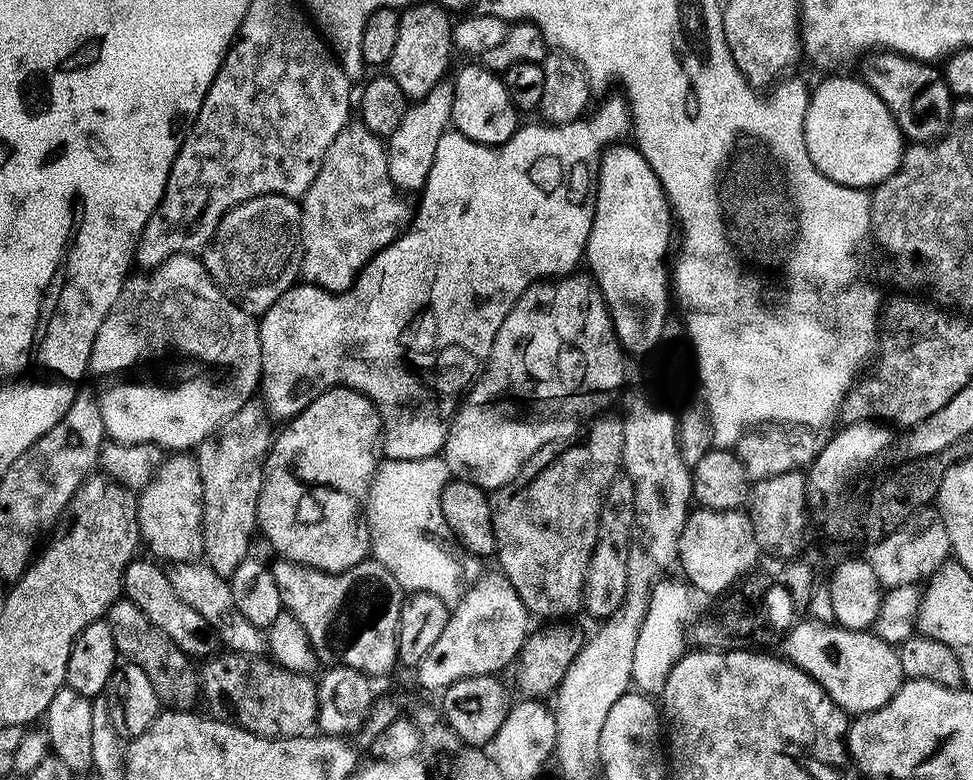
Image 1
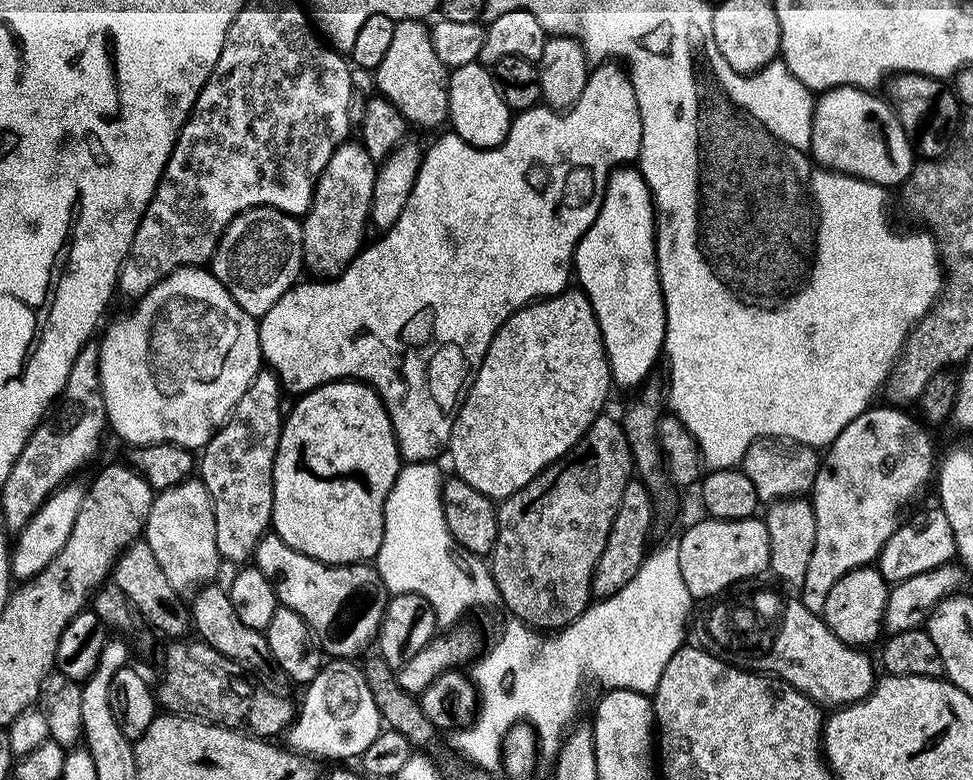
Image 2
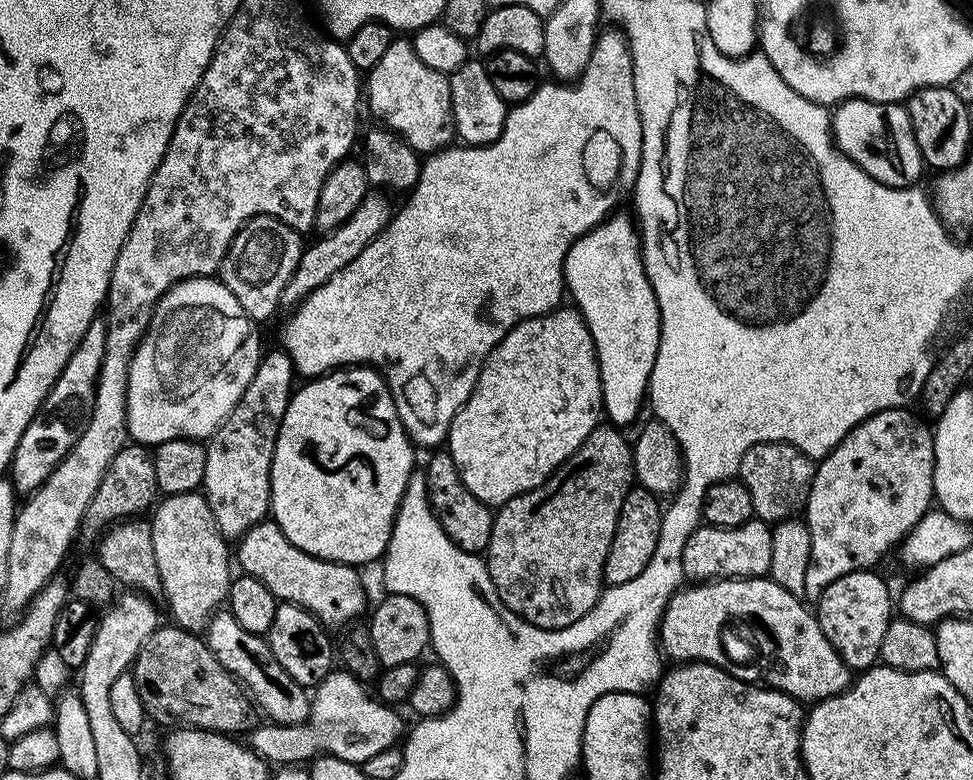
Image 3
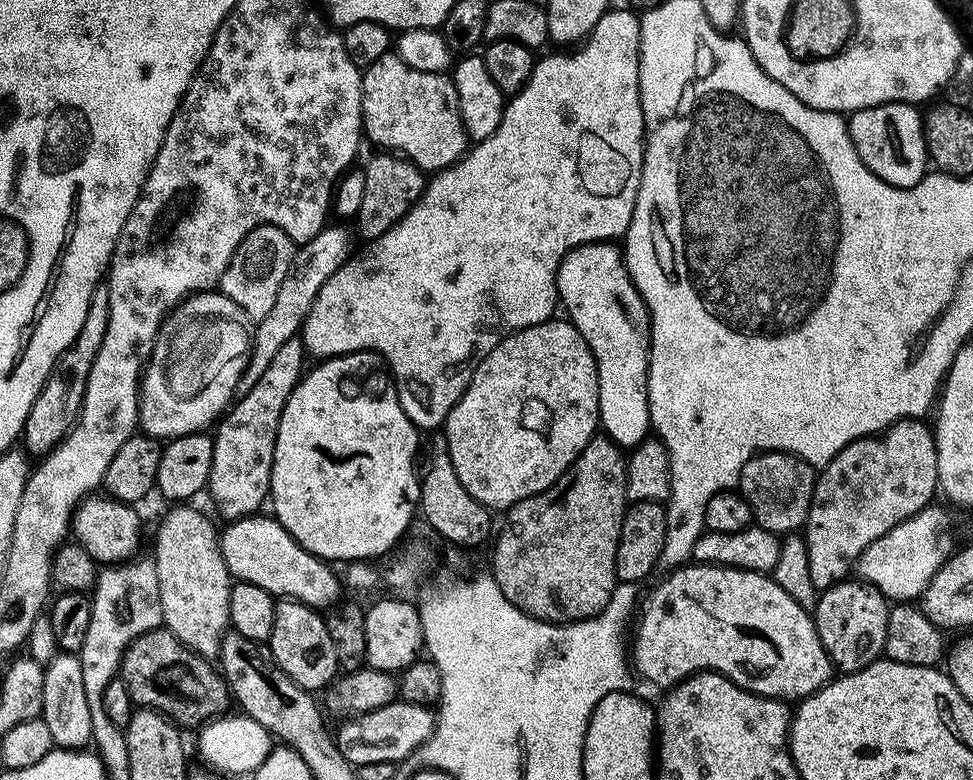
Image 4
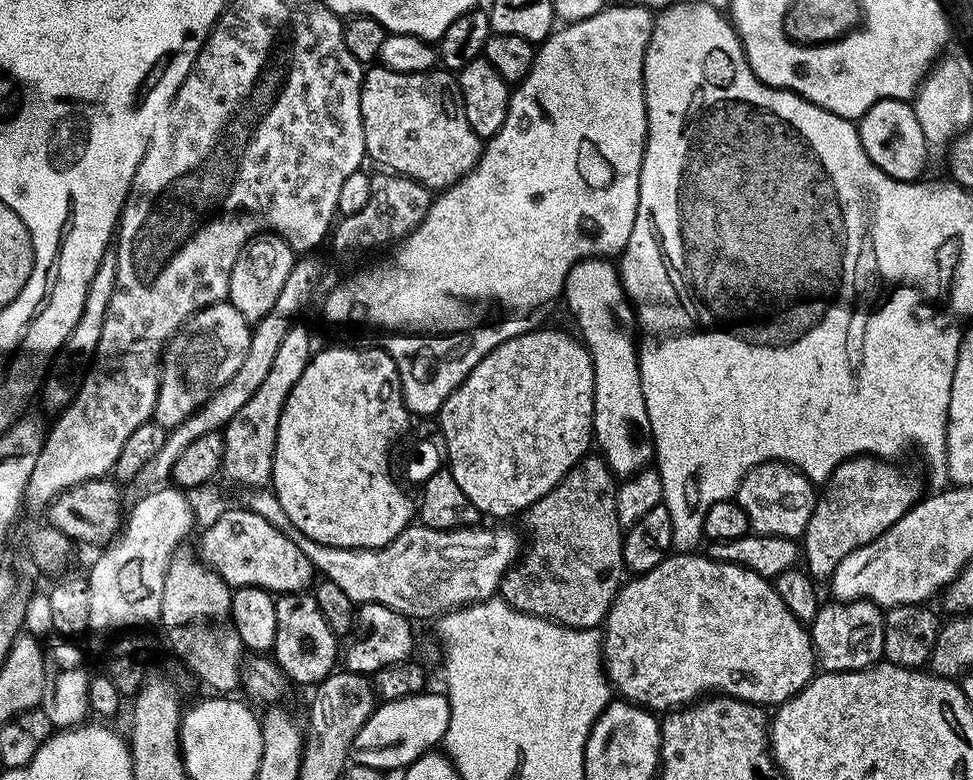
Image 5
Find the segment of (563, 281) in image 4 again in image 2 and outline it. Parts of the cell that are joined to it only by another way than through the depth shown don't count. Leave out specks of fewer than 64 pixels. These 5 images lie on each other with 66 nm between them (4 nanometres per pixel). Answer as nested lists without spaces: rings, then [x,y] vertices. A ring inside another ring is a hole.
[[[632,166],[617,167],[608,175],[608,184],[604,188],[604,197],[602,206],[598,210],[598,218],[586,230],[586,234],[576,244],[576,254],[574,257],[574,280],[578,283],[579,291],[586,293],[590,306],[598,318],[598,326],[602,334],[604,349],[608,355],[608,365],[612,371],[612,382],[617,389],[619,388],[636,388],[639,389],[645,383],[644,379],[648,376],[648,371],[656,364],[656,359],[661,359],[664,350],[664,331],[666,330],[666,314],[664,313],[664,295],[660,285],[660,275],[656,265],[656,206],[652,202],[652,191],[644,181],[644,175]]]

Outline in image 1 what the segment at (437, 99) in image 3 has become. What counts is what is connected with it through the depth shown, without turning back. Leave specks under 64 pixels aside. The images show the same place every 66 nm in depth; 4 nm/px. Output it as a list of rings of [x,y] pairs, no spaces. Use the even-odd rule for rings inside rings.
[[[439,3],[416,4],[399,13],[400,25],[394,33],[394,48],[386,65],[387,75],[404,92],[409,101],[420,100],[436,88],[436,83],[448,68],[448,54],[454,50],[452,33],[453,21]]]

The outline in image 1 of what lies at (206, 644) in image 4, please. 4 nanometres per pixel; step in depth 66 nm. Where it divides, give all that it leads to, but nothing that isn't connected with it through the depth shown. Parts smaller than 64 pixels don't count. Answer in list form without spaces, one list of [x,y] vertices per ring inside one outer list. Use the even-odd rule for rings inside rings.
[[[172,454],[167,457],[164,461],[163,467],[160,468],[160,473],[156,479],[148,485],[146,491],[142,496],[142,540],[146,545],[146,548],[149,548],[151,555],[153,557],[159,558],[161,561],[168,560],[172,562],[196,562],[205,555],[206,552],[206,520],[204,524],[204,496],[206,500],[206,485],[204,482],[204,475],[200,469],[199,459],[192,454]]]

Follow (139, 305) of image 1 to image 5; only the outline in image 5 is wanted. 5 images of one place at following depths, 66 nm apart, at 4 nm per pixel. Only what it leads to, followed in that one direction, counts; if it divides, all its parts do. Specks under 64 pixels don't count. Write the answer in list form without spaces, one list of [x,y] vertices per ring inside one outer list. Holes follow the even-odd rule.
[[[230,303],[212,304],[194,313],[164,349],[155,423],[171,430],[199,411],[224,383],[230,382],[245,362],[251,336],[250,321],[242,318]]]

